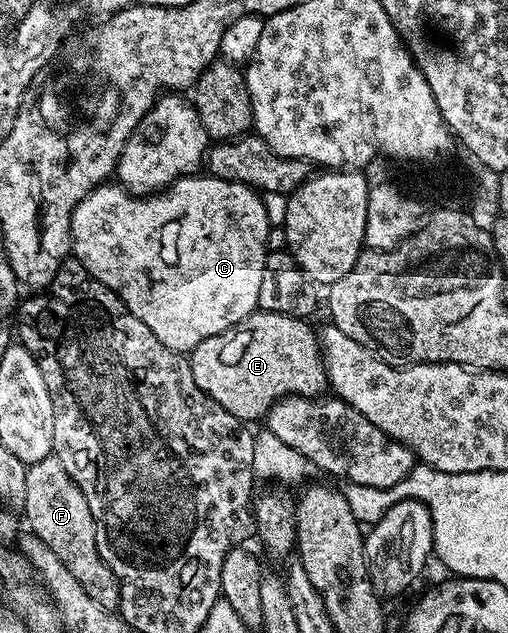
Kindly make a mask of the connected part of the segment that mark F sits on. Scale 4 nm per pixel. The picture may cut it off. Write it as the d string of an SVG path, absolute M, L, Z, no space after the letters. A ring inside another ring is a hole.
M50 454L42 461L27 464L23 507L24 519L28 522L27 530L54 549L62 565L74 573L78 585L82 585L82 589L86 589L86 593L94 597L98 605L115 612L120 605L122 584L98 553L96 522L90 513L90 505L86 505L86 497L82 497L82 489L78 489L74 477L66 473L66 468L56 455Z

